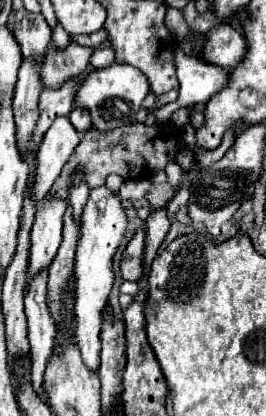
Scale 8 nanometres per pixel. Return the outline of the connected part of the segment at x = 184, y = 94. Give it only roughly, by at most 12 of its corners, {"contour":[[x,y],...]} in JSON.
{"contour":[[175,46],[181,88],[175,102],[158,109],[168,123],[179,108],[205,104],[227,82],[225,68],[205,64]]}

